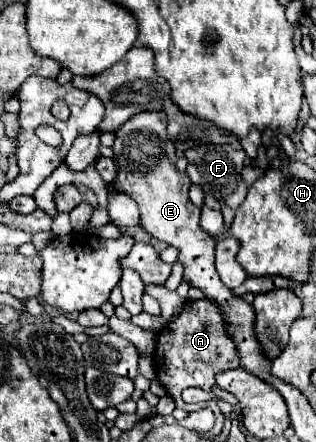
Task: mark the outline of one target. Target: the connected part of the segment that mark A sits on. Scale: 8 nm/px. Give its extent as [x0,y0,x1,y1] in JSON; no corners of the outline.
[156,299,238,412]

